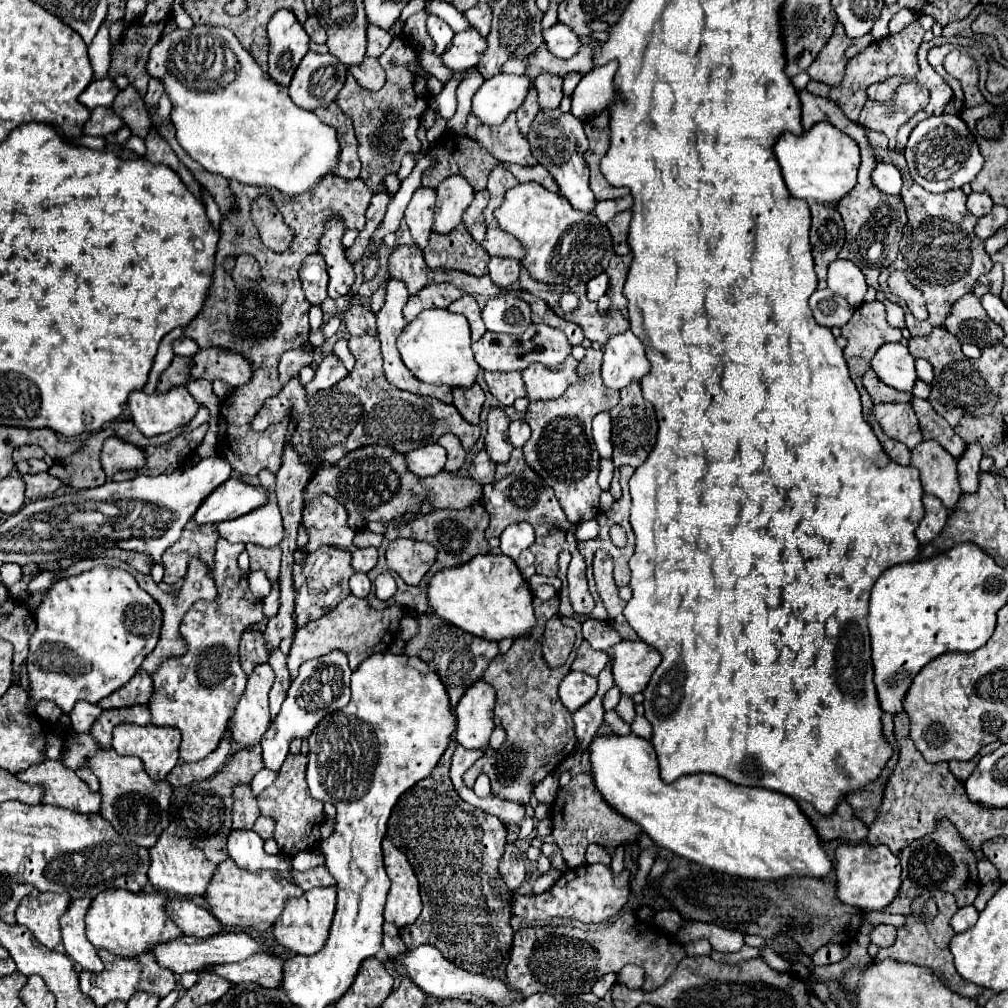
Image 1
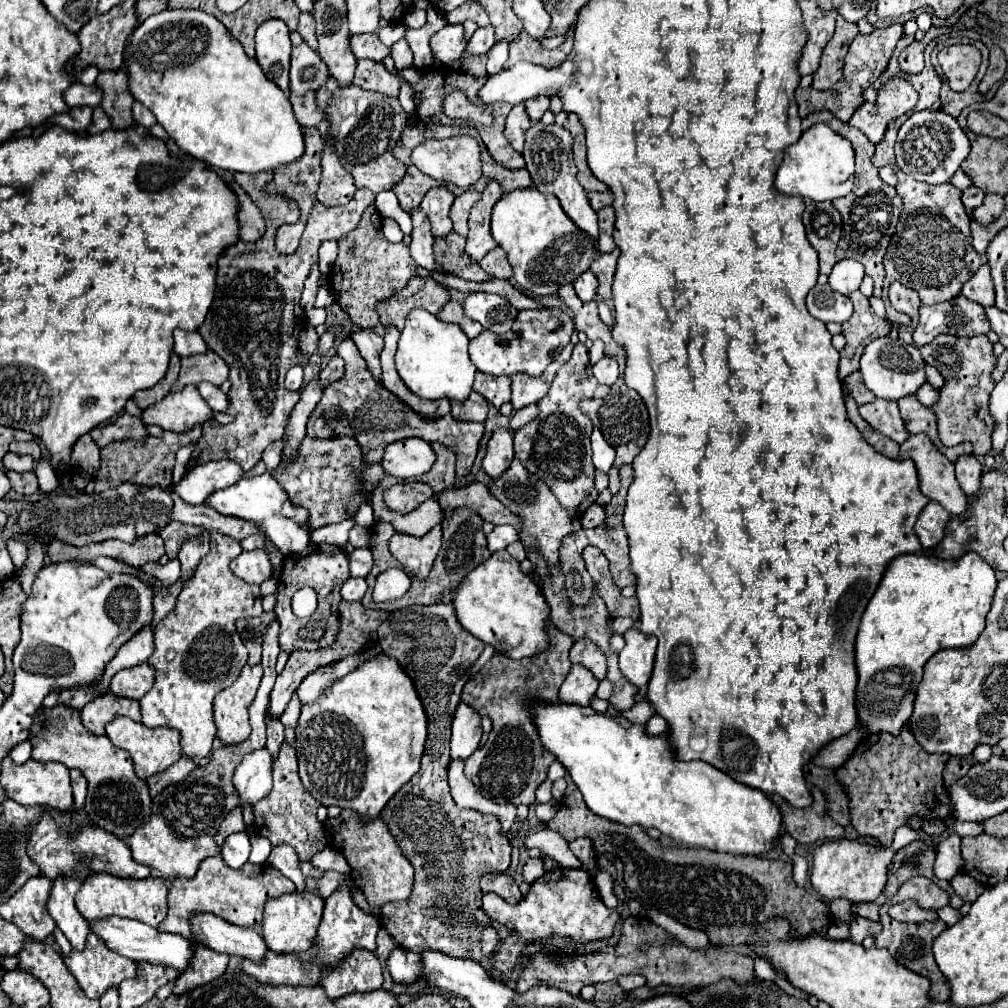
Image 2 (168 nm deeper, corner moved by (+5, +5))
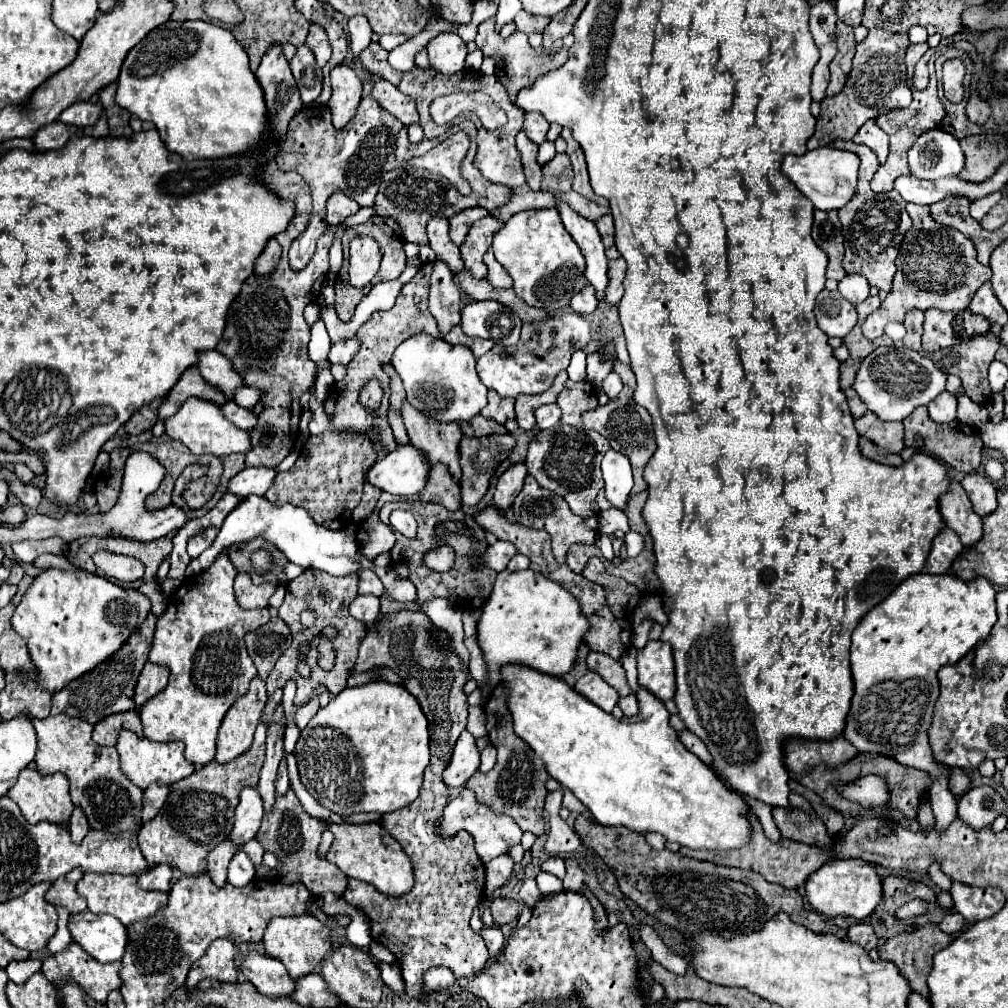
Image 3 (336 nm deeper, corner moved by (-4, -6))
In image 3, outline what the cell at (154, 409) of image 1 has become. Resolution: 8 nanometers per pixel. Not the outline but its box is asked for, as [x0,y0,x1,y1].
[165,397,251,457]

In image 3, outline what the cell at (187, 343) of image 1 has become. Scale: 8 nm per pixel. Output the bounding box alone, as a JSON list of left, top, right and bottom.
[199,351,243,401]

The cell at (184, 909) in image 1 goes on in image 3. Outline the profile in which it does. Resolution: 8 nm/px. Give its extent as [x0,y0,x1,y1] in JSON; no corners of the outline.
[241,951,295,999]

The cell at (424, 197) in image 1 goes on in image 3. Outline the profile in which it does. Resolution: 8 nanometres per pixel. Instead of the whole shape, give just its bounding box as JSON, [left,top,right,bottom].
[429,261,461,337]

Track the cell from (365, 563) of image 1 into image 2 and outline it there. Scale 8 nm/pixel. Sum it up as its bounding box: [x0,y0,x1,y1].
[348,548,372,578]

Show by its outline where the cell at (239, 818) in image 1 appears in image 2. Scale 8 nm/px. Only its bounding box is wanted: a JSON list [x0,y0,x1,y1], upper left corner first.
[216,808,244,846]

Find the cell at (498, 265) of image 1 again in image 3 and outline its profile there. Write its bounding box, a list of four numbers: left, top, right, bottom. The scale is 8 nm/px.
[483,249,513,289]

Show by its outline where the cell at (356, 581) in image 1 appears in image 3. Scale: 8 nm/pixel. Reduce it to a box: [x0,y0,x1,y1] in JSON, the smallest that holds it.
[349,595,381,627]

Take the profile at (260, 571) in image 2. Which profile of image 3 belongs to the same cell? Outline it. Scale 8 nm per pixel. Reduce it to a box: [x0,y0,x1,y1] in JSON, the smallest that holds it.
[235,573,275,609]

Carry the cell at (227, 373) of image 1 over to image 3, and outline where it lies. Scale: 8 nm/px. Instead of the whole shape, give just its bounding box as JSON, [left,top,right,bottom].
[165,365,227,409]

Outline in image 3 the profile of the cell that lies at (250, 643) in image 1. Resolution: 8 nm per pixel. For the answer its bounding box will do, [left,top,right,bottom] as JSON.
[245,617,291,679]

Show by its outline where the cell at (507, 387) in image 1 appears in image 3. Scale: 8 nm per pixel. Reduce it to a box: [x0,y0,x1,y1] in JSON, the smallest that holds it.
[481,391,515,423]

